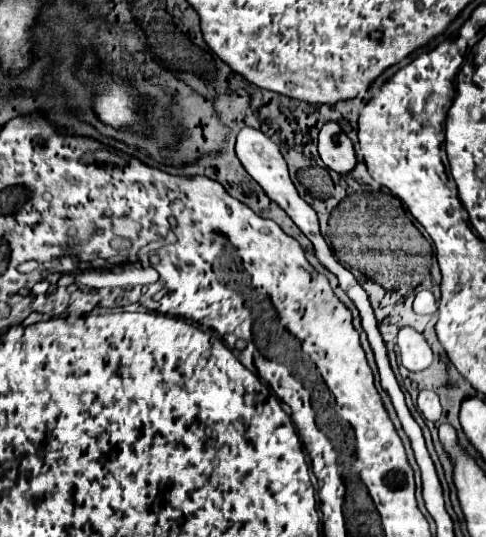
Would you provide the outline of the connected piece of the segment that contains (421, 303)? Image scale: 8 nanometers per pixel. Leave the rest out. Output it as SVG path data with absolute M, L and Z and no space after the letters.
M419 291L413 303L413 311L419 315L433 315L437 313L437 303L433 299L431 291Z

